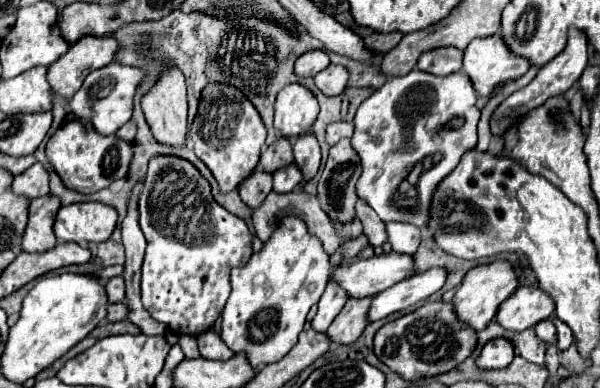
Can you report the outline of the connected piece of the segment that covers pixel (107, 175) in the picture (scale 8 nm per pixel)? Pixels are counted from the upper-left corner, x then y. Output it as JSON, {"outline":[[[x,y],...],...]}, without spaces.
{"outline":[[[70,120],[52,134],[46,146],[46,156],[70,190],[92,194],[110,186],[114,180],[128,176],[132,144],[114,134],[100,136],[88,120],[84,120],[84,124],[80,120]]]}

